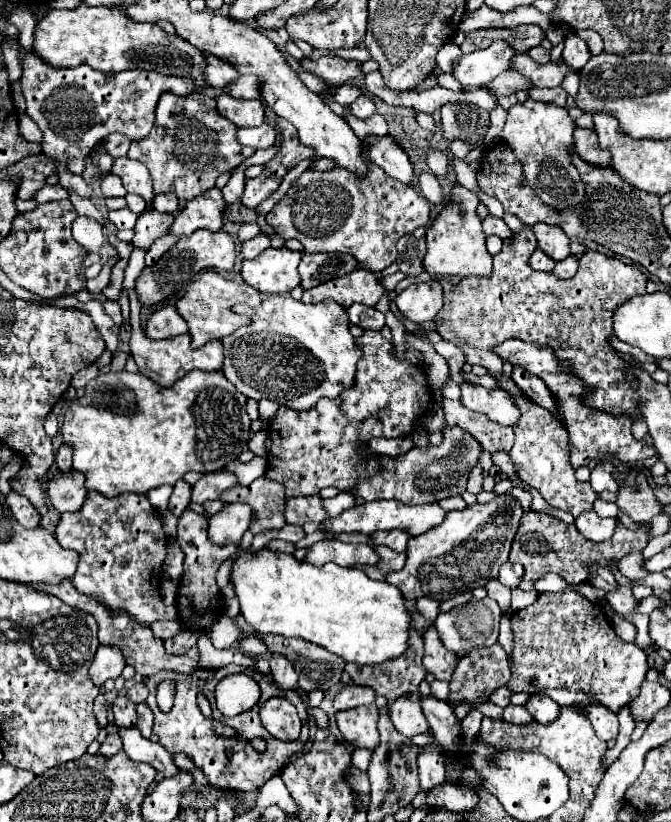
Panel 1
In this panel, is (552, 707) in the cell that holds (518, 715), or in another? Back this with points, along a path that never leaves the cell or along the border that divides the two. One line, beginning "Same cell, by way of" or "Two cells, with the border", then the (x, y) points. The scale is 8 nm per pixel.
Two cells, with the border (525, 706), (527, 708), (527, 711), (530, 711), (531, 715), (534, 717), (534, 722)

